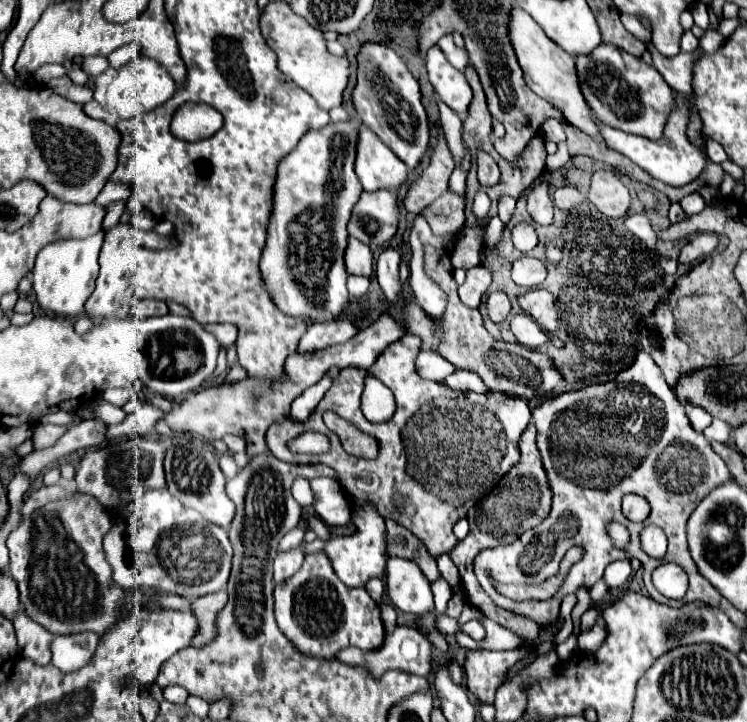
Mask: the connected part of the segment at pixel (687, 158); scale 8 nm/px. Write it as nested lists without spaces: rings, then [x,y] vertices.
[[[675,95],[675,99],[677,99],[677,109],[675,109],[675,113],[671,113],[667,129],[665,129],[665,137],[661,141],[647,141],[647,139],[637,137],[637,135],[627,135],[623,131],[611,129],[609,125],[603,125],[601,121],[597,121],[597,125],[603,133],[607,147],[629,157],[633,163],[637,163],[641,169],[645,169],[651,177],[655,177],[667,185],[673,185],[673,187],[683,187],[683,185],[687,185],[699,177],[705,161],[703,161],[703,157],[699,157],[697,147],[693,147],[685,135],[685,129],[689,123],[687,101],[683,101],[679,95]]]

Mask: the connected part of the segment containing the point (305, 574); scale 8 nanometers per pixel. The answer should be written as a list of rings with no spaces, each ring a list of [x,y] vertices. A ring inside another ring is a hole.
[[[325,551],[307,555],[303,567],[287,585],[275,587],[275,619],[287,639],[305,655],[333,659],[343,647],[379,649],[385,639],[379,605],[365,589],[351,589],[339,581]]]

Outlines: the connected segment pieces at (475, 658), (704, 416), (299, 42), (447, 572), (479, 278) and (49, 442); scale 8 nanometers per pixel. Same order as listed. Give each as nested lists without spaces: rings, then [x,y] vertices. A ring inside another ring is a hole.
[[[533,647],[515,651],[467,651],[463,661],[467,689],[477,697],[479,705],[493,705],[499,685],[505,683],[505,673],[519,661],[533,657],[533,653]]]
[[[694,406],[687,415],[691,421],[691,425],[693,425],[696,431],[702,432],[703,429],[708,427],[713,421],[713,417],[699,406]]]
[[[269,3],[259,17],[259,27],[267,45],[277,55],[279,71],[287,79],[295,81],[297,87],[305,89],[325,111],[341,105],[343,89],[347,87],[349,77],[349,61],[345,57],[333,57],[327,51],[325,39],[319,29],[307,25],[307,21],[303,21],[303,17],[299,17],[287,3]]]
[[[439,555],[437,557],[437,567],[439,567],[441,575],[449,581],[451,587],[455,587],[459,583],[459,573],[455,569],[455,563],[449,559],[449,555]]]
[[[473,267],[467,271],[467,279],[465,283],[459,287],[459,295],[461,301],[469,307],[479,307],[483,293],[487,293],[491,285],[491,271],[485,267]]]
[[[35,425],[33,427],[33,435],[31,435],[31,441],[33,441],[33,451],[41,451],[41,449],[47,449],[47,447],[53,447],[57,443],[57,439],[65,433],[67,429],[65,427],[57,427],[57,425]]]

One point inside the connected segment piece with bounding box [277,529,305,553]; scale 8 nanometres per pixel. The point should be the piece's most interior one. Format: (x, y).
(293, 538)

